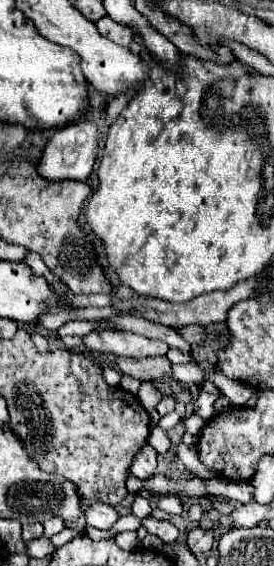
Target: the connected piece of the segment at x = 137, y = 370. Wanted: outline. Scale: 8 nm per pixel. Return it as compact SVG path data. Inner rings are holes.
M154 356L154 358L120 358L116 368L122 374L128 374L138 380L160 380L168 378L172 374L172 364L166 356Z

